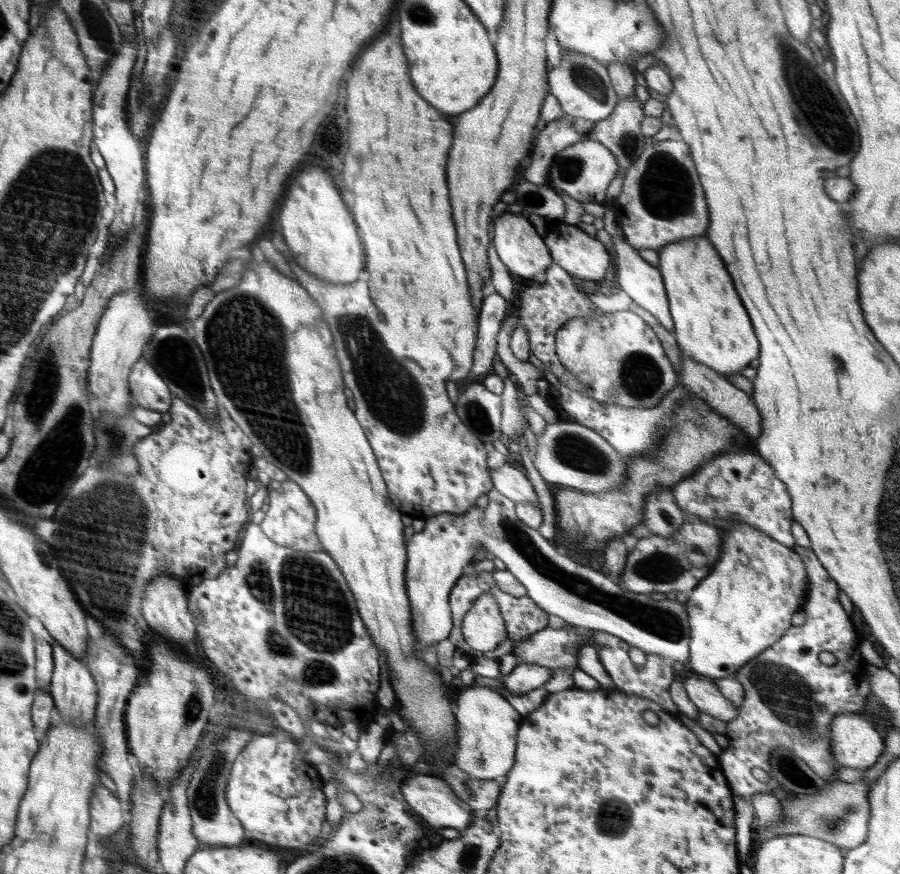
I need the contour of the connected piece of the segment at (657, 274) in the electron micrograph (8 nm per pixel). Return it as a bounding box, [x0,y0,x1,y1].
[603,203,674,332]

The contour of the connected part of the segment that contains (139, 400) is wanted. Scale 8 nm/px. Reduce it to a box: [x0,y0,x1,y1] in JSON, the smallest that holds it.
[129,356,173,413]

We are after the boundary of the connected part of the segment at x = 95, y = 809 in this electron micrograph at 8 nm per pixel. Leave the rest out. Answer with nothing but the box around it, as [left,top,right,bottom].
[92,784,124,839]

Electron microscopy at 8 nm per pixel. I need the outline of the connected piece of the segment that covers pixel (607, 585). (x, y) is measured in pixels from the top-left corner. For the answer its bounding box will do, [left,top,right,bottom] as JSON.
[406,489,689,662]

